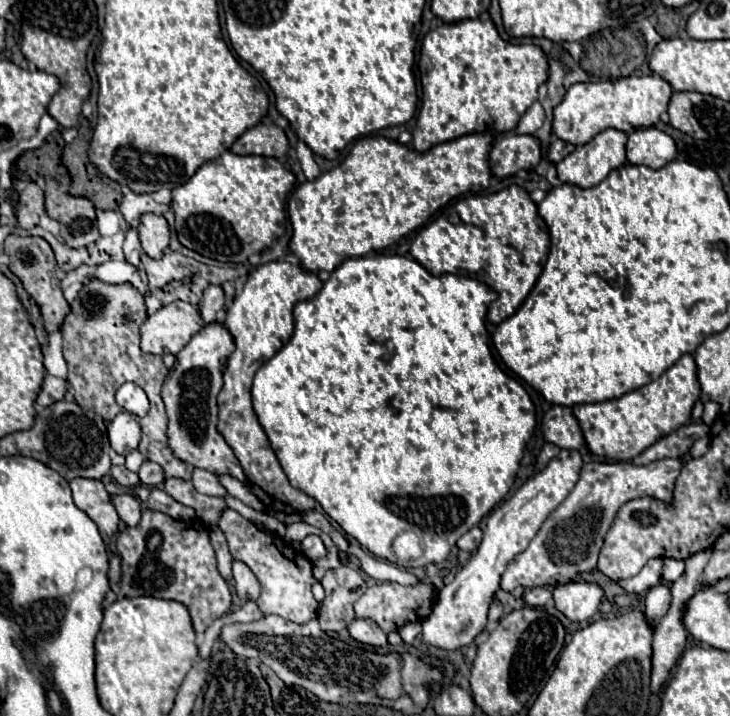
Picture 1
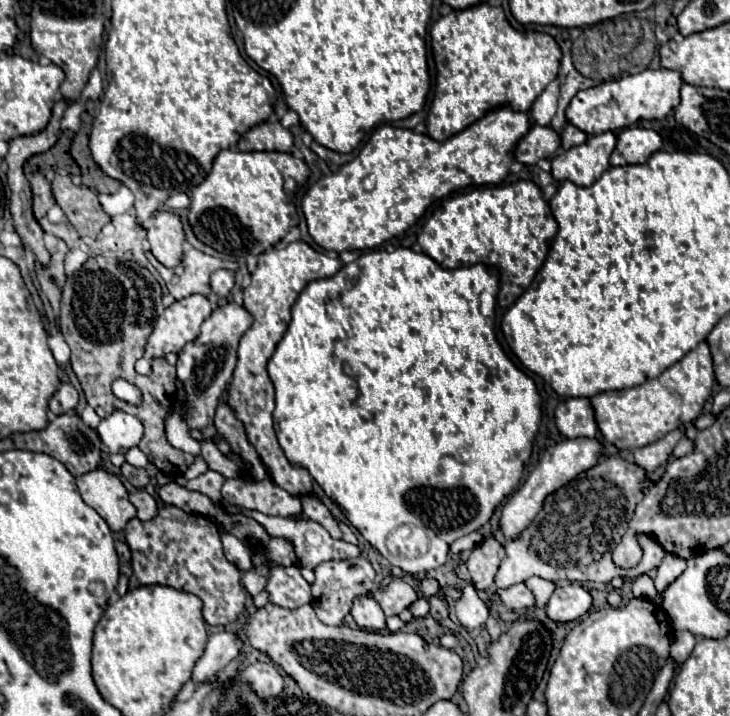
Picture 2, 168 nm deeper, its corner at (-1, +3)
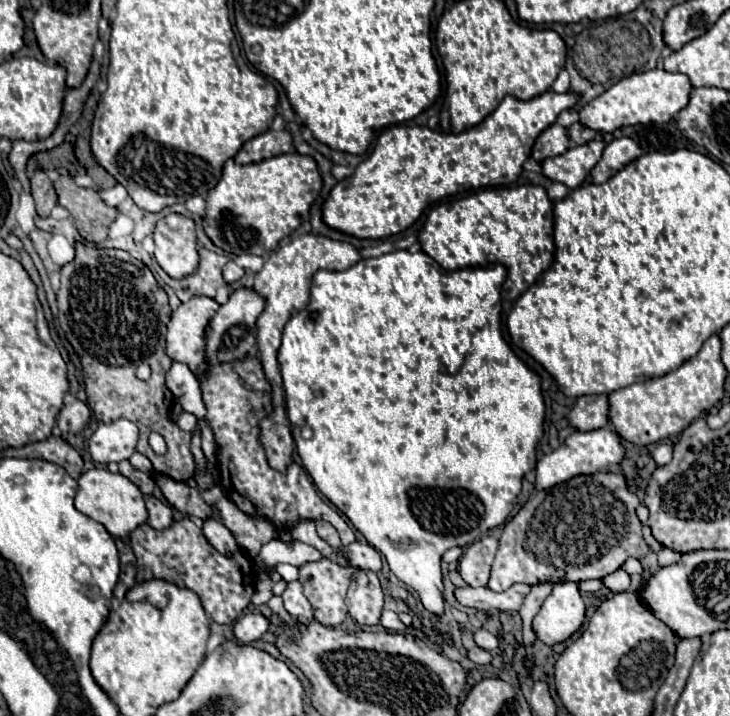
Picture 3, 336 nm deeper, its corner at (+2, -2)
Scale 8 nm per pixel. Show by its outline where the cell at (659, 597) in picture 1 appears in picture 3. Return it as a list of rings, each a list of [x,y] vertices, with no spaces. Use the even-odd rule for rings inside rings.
[[[663,547],[663,549],[657,553],[657,557],[659,557],[659,569],[663,569],[665,565],[675,565],[681,555],[679,555],[677,551],[671,551],[671,549]]]

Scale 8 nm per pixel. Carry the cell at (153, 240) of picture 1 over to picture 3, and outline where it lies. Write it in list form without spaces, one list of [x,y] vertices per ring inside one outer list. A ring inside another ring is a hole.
[[[167,215],[155,225],[155,261],[175,279],[187,277],[197,269],[197,239],[193,221],[185,215]]]

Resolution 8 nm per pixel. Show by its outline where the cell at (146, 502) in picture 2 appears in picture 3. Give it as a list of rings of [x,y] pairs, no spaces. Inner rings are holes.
[[[147,497],[145,499],[145,505],[147,505],[147,523],[153,527],[153,529],[165,529],[173,523],[173,511],[169,505],[161,503],[159,499],[155,497]]]

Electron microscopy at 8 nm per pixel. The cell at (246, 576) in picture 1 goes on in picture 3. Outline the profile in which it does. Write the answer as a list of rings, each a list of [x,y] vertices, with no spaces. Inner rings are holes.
[[[207,519],[205,525],[203,525],[203,533],[207,537],[207,541],[219,551],[219,553],[225,553],[225,557],[229,557],[229,553],[237,553],[239,551],[239,545],[235,541],[235,537],[231,535],[231,531],[221,525],[219,521],[215,519]]]

